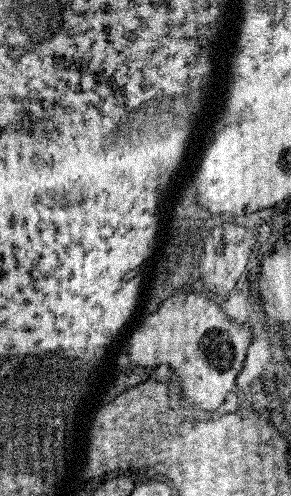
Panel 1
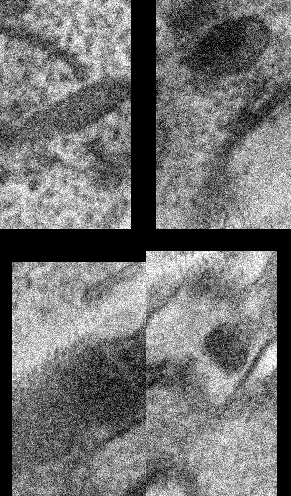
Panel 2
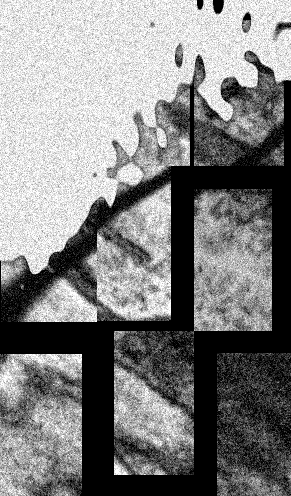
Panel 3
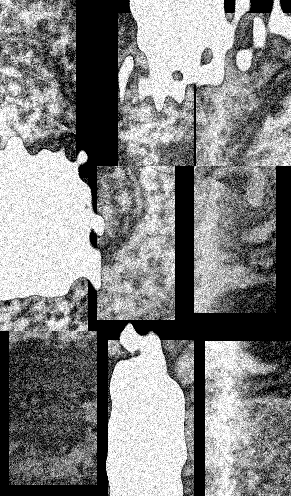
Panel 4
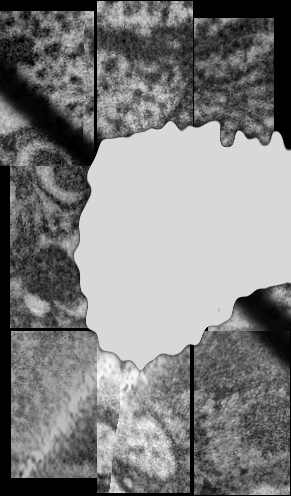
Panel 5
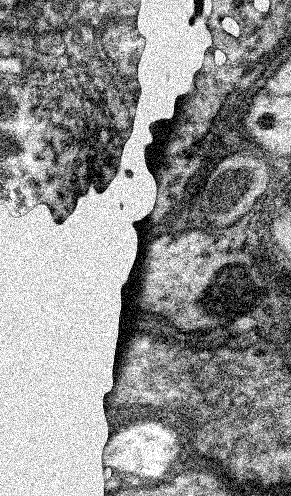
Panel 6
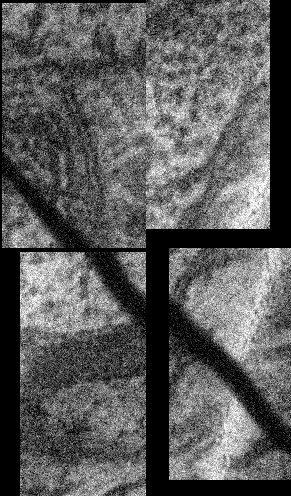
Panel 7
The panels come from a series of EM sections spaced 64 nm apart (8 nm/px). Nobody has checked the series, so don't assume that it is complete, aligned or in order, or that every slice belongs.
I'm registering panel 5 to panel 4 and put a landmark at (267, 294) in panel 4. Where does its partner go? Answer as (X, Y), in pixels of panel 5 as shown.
(53, 269)

